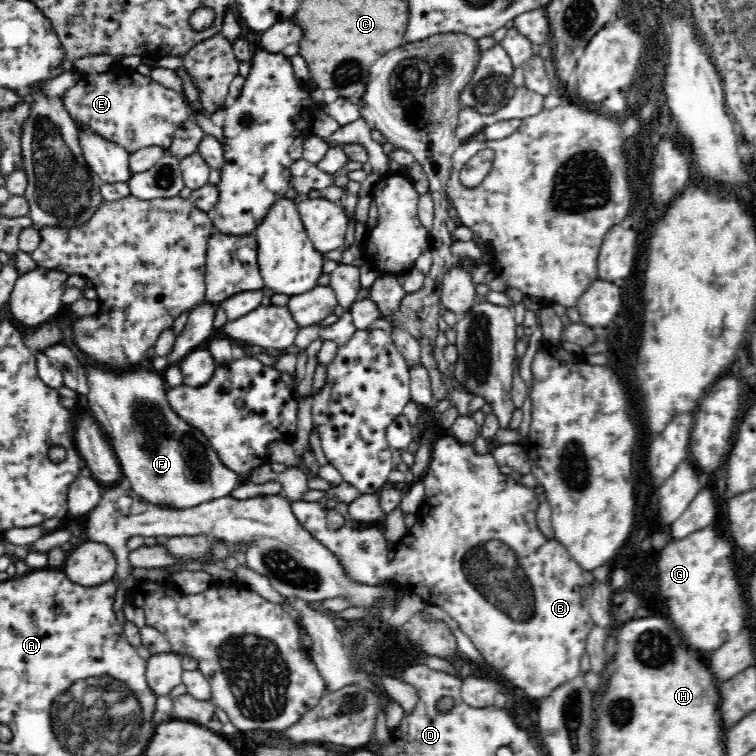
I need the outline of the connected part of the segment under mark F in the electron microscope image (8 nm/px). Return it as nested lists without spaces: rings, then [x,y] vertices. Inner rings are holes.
[[[87,367],[85,369],[85,372],[87,376],[87,384],[89,385],[89,393],[85,397],[87,402],[85,403],[84,408],[86,408],[86,404],[88,404],[88,406],[90,406],[92,410],[94,410],[94,412],[92,412],[92,416],[96,418],[96,422],[99,423],[106,437],[110,438],[110,442],[111,442],[111,445],[113,446],[114,452],[118,454],[117,456],[118,460],[120,460],[120,464],[122,464],[123,476],[128,478],[128,480],[130,481],[130,484],[131,484],[130,490],[132,490],[132,492],[140,496],[142,500],[154,506],[158,506],[162,509],[174,509],[176,511],[183,511],[183,510],[188,510],[189,508],[194,508],[195,506],[198,506],[199,504],[204,504],[204,503],[210,502],[211,500],[216,500],[217,498],[224,498],[225,496],[231,496],[232,490],[234,490],[235,488],[239,486],[239,484],[241,484],[241,479],[240,479],[239,474],[237,472],[234,472],[234,470],[226,466],[221,461],[221,458],[218,456],[218,453],[212,448],[212,445],[208,442],[208,439],[202,436],[202,433],[200,433],[200,430],[192,428],[190,425],[187,425],[186,422],[181,421],[180,419],[178,419],[178,417],[174,416],[174,413],[172,413],[170,410],[170,405],[166,404],[166,397],[164,397],[164,392],[166,392],[166,389],[164,389],[164,379],[162,379],[162,377],[158,375],[157,373],[154,373],[153,369],[151,369],[150,367],[146,367],[146,368],[143,367],[142,370],[134,370],[133,373],[128,373],[122,376],[117,376],[115,374],[110,374],[110,373],[102,373],[102,370],[90,369],[90,367]]]

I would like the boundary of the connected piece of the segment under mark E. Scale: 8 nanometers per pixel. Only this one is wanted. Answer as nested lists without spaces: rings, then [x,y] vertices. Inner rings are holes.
[[[113,68],[104,74],[75,74],[79,80],[73,89],[68,90],[62,100],[74,121],[80,121],[96,133],[100,133],[104,139],[120,145],[128,154],[140,149],[156,146],[165,154],[173,154],[174,134],[186,120],[190,118],[190,108],[185,105],[181,94],[168,90],[157,84],[150,77],[136,73],[130,78],[121,77],[118,68]]]

